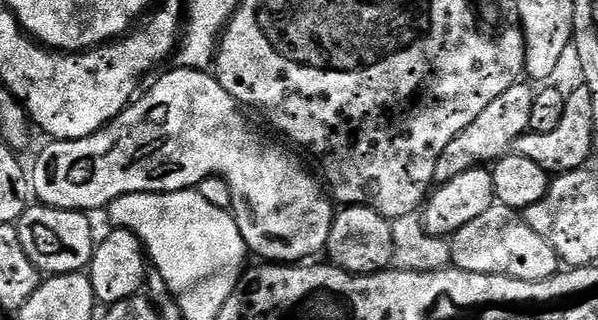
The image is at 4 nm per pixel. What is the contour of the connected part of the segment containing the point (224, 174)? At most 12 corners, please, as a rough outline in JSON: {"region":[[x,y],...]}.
{"region":[[174,68],[29,166],[44,206],[225,180],[252,255],[299,264],[337,210],[207,70]]}

